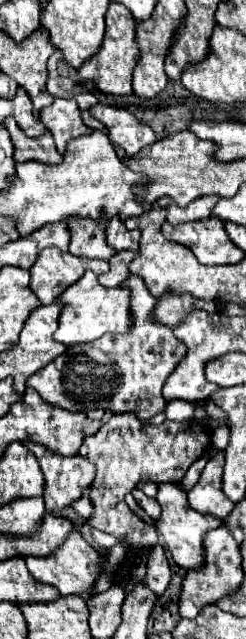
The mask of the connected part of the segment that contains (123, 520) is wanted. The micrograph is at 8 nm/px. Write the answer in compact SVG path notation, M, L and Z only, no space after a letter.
M114 414L96 434L86 438L84 444L88 446L88 460L96 466L96 478L90 486L90 500L94 504L90 526L116 536L136 550L144 550L156 546L158 534L144 520L134 520L134 512L124 504L124 494L142 480L156 484L180 482L186 470L212 446L212 428L198 420L164 420L160 426L144 426L134 414Z

